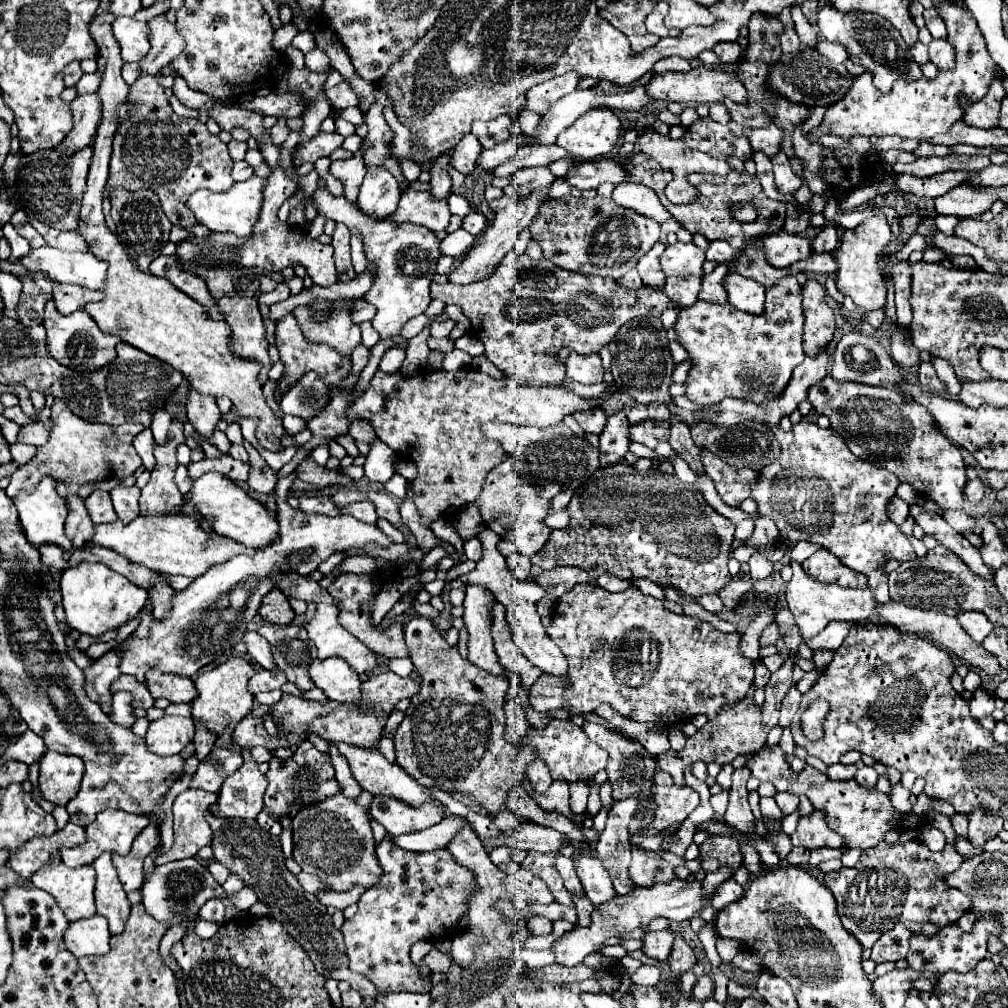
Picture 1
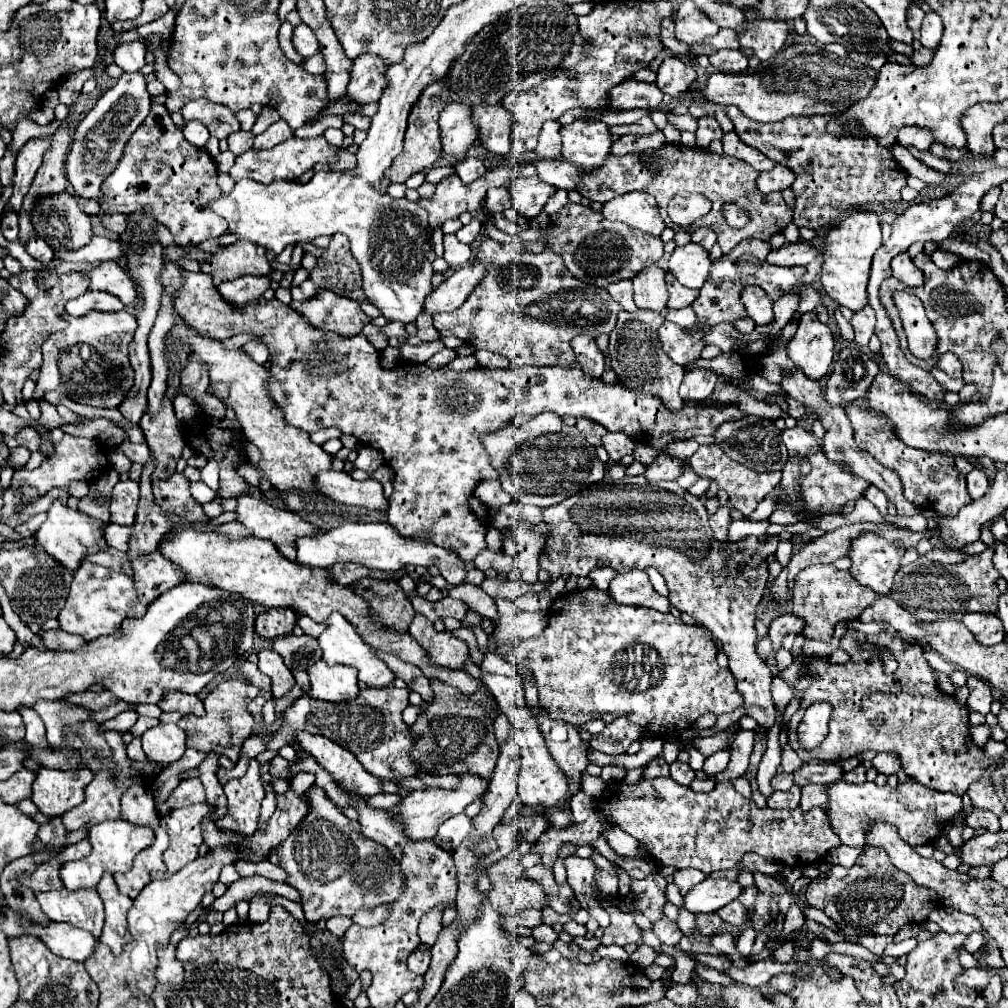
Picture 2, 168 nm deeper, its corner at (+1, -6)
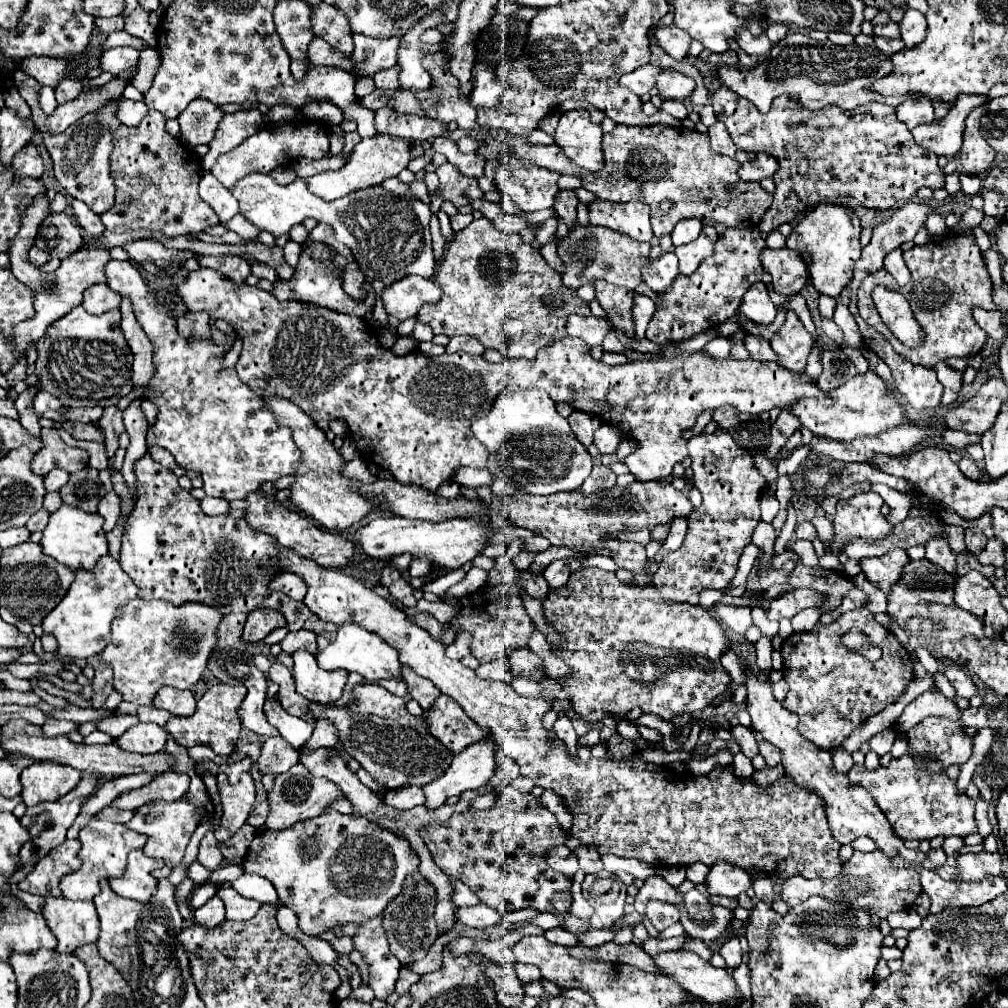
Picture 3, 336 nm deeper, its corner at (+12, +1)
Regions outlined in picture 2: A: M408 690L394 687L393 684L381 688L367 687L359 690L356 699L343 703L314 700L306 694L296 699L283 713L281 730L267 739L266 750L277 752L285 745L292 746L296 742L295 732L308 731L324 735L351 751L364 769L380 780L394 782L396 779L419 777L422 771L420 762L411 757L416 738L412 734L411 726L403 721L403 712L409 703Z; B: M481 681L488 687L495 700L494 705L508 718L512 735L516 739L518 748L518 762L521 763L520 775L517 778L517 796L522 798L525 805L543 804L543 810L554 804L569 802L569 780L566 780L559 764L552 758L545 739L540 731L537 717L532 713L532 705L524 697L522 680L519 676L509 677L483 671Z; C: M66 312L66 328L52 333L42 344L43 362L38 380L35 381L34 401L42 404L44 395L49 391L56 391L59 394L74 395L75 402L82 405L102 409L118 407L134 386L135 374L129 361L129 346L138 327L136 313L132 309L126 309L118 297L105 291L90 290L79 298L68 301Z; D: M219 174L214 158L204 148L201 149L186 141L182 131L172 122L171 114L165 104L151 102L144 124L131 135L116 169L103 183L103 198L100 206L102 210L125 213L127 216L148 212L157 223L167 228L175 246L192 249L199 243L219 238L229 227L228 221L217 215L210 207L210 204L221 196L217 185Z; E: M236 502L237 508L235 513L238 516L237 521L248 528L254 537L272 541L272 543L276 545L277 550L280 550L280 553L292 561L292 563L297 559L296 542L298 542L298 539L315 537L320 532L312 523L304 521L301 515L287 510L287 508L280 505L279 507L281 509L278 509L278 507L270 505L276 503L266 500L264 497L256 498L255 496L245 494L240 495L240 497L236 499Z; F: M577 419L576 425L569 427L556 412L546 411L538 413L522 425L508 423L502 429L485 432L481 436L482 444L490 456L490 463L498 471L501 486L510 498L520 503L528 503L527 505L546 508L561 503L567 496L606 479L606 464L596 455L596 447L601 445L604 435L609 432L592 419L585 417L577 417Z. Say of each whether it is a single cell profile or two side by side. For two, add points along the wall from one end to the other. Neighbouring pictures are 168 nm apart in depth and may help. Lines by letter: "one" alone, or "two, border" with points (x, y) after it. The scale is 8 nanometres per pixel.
A: one
B: one
C: two, border (125, 309), (111, 312), (88, 310), (79, 316), (67, 314)
D: one
E: one
F: two, border (575, 426), (589, 442), (596, 446)

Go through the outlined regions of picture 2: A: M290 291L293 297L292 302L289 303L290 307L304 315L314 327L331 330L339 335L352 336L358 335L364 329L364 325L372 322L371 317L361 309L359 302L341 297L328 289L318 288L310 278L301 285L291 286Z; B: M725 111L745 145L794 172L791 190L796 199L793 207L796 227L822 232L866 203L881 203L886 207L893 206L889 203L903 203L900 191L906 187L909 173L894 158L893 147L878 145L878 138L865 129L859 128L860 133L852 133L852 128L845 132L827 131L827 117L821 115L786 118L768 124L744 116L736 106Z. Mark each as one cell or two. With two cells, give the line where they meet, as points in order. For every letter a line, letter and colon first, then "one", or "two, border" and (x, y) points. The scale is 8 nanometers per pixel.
A: two, border (318, 288), (313, 296), (305, 300), (293, 300)
B: one

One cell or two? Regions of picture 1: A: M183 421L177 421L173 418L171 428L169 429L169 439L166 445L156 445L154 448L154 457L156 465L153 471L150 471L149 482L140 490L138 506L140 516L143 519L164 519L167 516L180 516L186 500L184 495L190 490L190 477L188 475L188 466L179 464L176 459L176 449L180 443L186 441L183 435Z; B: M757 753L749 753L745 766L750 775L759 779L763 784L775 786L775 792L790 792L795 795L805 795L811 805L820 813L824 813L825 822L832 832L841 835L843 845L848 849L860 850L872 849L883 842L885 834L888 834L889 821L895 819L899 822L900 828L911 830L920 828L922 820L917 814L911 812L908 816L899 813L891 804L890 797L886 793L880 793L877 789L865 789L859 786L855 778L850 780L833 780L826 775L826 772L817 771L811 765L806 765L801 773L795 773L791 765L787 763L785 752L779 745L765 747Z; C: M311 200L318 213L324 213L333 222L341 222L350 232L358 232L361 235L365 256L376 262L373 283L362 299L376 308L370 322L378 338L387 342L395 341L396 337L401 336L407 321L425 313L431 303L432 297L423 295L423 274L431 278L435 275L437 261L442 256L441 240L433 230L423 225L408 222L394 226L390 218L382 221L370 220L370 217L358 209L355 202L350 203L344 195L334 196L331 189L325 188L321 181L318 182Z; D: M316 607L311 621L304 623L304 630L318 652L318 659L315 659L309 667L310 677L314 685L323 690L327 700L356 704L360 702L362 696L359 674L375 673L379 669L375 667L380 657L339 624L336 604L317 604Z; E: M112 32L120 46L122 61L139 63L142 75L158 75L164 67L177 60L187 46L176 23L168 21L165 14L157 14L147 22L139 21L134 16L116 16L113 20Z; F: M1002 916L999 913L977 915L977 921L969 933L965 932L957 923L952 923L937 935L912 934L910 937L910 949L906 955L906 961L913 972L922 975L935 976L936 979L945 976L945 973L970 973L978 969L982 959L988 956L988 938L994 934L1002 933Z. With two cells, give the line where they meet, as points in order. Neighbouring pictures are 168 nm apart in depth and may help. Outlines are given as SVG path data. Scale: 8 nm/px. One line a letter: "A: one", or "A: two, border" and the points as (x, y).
A: two, border (178, 465), (174, 470), (173, 479), (183, 496)
B: one
C: one
D: two, border (317, 659), (323, 660), (332, 656), (340, 656), (358, 674)
E: two, border (147, 22), (148, 32), (146, 35), (149, 49), (139, 63)
F: one

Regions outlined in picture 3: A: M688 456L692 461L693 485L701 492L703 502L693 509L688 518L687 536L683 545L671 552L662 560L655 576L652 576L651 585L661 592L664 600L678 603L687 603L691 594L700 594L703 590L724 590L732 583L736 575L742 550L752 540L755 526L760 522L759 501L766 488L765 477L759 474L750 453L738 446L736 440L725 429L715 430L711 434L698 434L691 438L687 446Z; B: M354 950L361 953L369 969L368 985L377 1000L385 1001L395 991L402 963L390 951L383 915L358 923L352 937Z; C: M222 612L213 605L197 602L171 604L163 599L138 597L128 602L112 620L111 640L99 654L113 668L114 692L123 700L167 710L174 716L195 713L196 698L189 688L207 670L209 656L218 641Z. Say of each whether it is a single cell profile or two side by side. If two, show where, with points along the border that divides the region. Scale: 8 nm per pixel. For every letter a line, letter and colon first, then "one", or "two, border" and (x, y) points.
A: one
B: one
C: two, border (188, 689), (179, 689), (165, 685), (156, 692), (152, 698), (152, 703)

